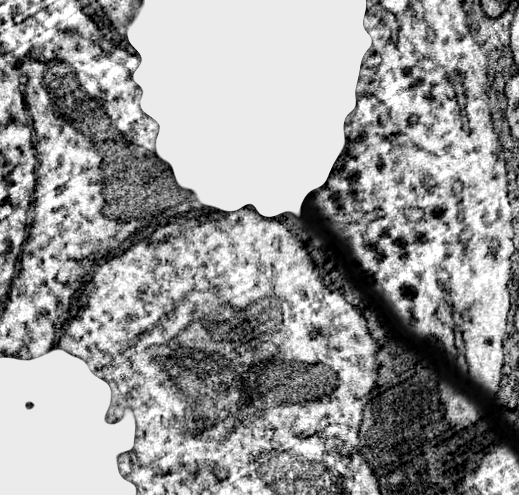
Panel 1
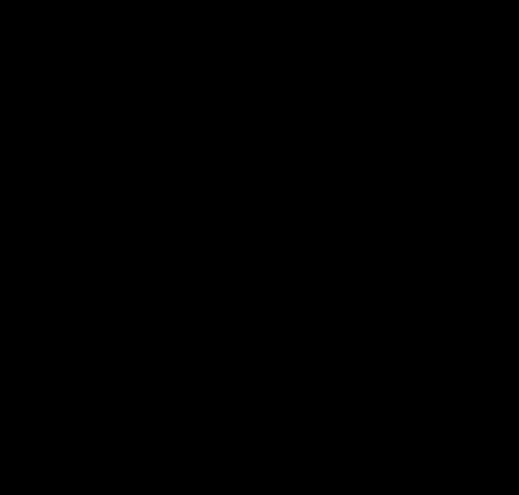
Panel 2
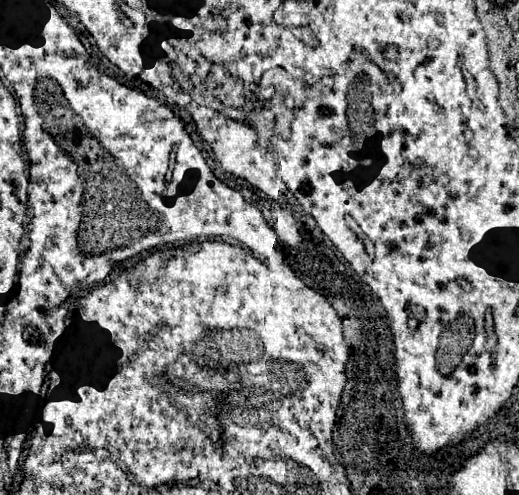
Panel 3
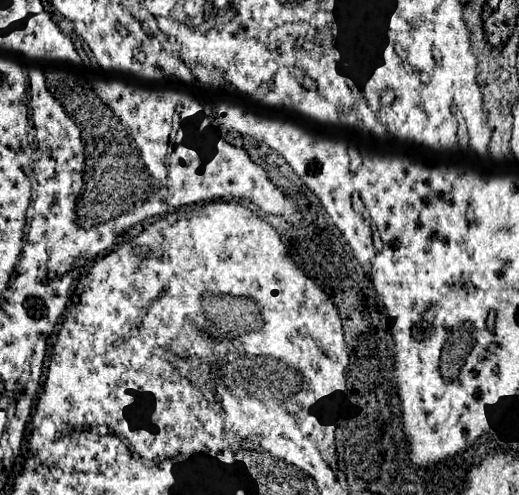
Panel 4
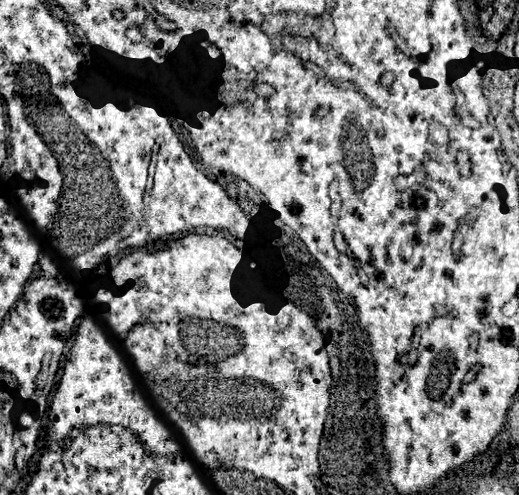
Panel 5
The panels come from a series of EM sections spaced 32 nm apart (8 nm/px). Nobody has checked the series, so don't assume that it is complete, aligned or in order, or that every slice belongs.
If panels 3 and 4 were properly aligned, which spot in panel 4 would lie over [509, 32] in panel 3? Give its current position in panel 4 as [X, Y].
[506, 67]

